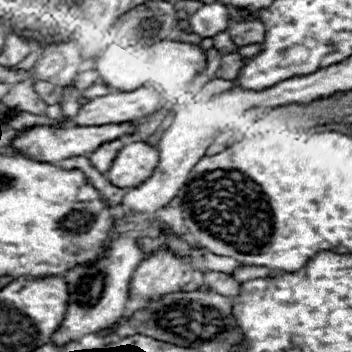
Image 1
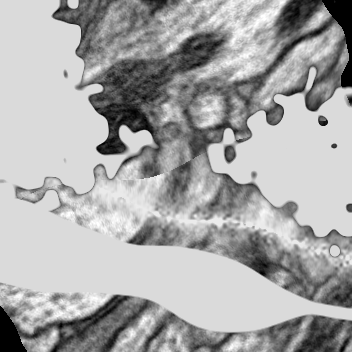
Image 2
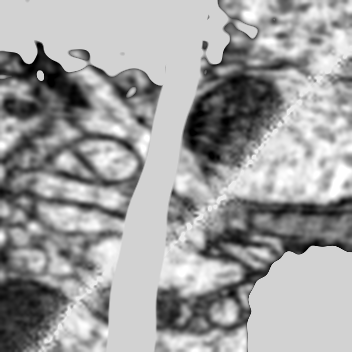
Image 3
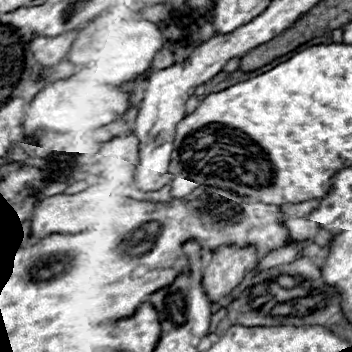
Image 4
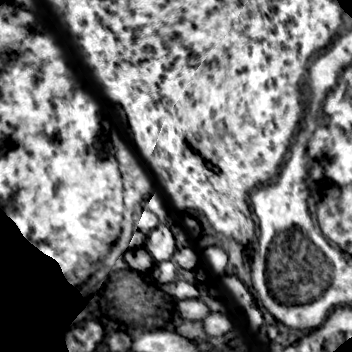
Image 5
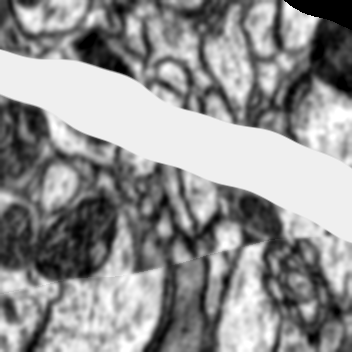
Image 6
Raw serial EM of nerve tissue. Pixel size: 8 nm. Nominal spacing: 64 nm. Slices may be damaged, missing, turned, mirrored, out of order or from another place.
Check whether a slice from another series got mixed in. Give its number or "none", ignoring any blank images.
5

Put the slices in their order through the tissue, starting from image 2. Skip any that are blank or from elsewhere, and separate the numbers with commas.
2, 4, 1, 3, 6

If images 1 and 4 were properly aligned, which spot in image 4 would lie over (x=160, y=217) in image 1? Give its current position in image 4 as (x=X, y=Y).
(x=208, y=199)

